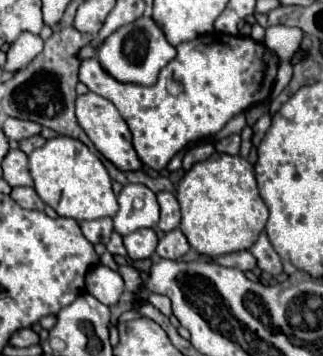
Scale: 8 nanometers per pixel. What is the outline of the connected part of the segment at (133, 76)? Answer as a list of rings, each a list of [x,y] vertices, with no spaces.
[[[142,16],[136,22],[122,26],[110,34],[98,50],[98,62],[106,74],[122,84],[140,84],[152,86],[158,80],[158,72],[176,56],[176,48],[166,42],[160,26],[154,24],[150,16]]]

